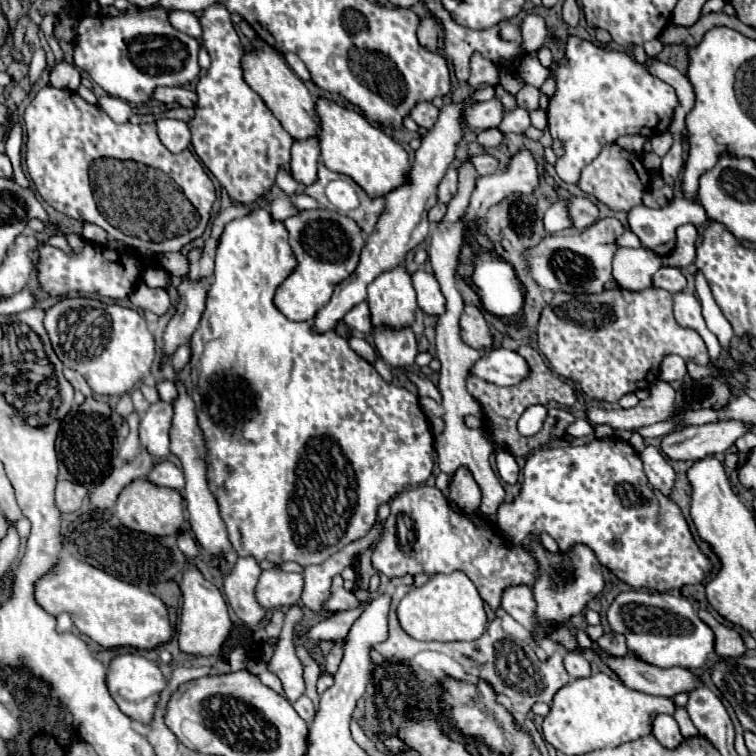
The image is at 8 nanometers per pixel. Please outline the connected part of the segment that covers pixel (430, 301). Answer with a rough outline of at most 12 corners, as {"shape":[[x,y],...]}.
{"shape":[[425,270],[411,272],[417,306],[441,316],[445,298],[437,278]]}

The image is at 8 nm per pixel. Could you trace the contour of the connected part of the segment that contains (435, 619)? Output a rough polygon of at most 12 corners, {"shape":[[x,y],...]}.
{"shape":[[433,574],[397,608],[417,640],[477,640],[487,626],[467,574]]}

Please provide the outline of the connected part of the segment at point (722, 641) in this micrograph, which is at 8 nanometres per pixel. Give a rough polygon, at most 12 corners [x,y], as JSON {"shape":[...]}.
{"shape":[[707,610],[699,618],[715,634],[715,652],[743,656],[745,644],[733,628],[719,624]]}

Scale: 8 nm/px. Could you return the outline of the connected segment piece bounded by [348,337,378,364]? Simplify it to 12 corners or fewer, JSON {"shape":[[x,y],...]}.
{"shape":[[351,337],[351,348],[363,359],[373,363],[378,354],[365,339]]}

